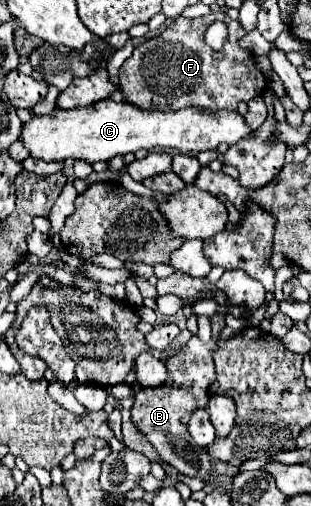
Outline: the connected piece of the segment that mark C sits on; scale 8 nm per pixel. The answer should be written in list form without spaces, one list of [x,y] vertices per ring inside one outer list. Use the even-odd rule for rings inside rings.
[[[103,99],[95,105],[81,109],[55,109],[45,117],[33,117],[29,123],[23,123],[21,141],[29,149],[31,157],[43,161],[67,161],[81,159],[87,163],[109,161],[115,155],[135,153],[137,149],[157,149],[171,147],[183,153],[197,155],[199,151],[217,149],[217,145],[233,145],[243,137],[251,137],[253,129],[247,125],[245,117],[237,111],[219,109],[219,113],[207,113],[205,109],[185,107],[179,111],[143,111],[127,101],[115,103]]]

